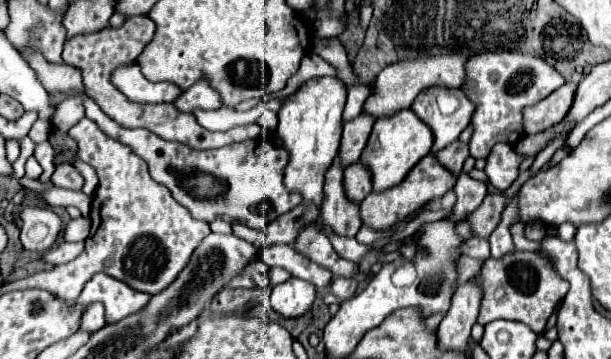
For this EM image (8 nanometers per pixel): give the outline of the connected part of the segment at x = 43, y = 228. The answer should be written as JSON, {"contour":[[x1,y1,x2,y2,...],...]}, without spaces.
{"contour":[[26,205,20,217,22,217,20,239,26,251,44,253,56,243,56,239,62,233,62,219,48,205,46,207]]}

